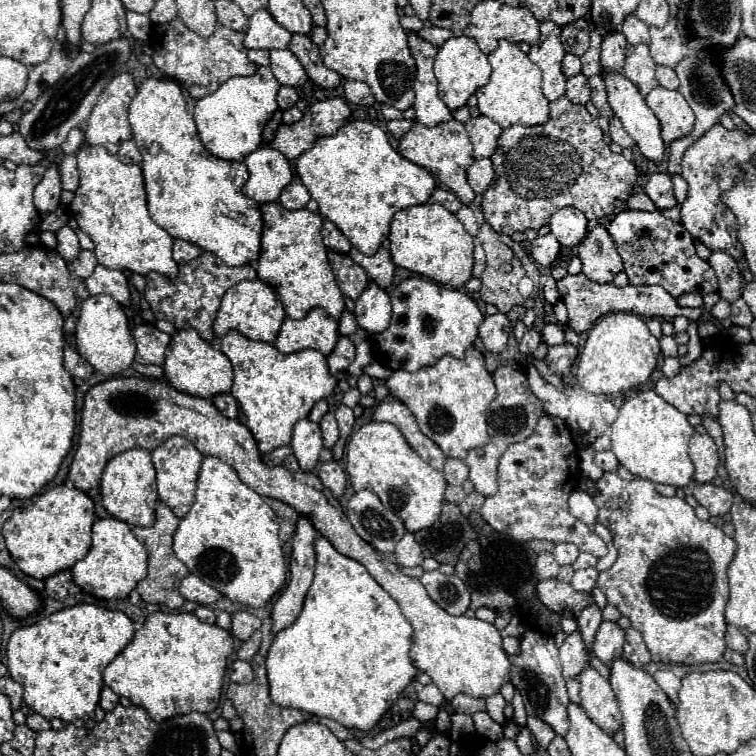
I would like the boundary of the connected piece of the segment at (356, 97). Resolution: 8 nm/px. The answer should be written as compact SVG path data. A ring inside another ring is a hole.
M355 80L345 82L345 98L347 102L357 106L371 106L375 102L371 88L365 82L355 82Z

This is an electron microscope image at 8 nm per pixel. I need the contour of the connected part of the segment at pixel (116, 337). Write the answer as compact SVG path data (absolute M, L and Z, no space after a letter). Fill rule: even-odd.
M97 294L97 296L89 296L87 300L83 300L77 330L75 330L75 338L77 338L77 352L95 370L99 370L107 376L119 374L133 364L135 350L137 350L135 340L131 336L129 322L127 322L127 316L125 316L121 304L117 304L117 300L113 300L111 296Z

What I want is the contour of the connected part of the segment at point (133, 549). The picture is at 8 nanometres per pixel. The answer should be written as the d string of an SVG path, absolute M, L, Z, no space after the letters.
M103 518L93 524L93 544L83 560L71 568L73 582L103 600L124 599L147 576L147 550L133 536L129 524L117 518Z

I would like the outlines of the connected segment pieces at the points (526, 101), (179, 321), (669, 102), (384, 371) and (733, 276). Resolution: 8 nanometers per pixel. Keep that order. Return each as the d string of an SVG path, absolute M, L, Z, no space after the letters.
M499 40L497 50L489 54L489 64L493 68L491 80L475 92L481 114L495 120L501 128L509 128L513 124L545 124L545 120L550 118L550 101L541 92L541 70L529 60L529 56L515 42Z
M203 252L197 260L191 260L189 264L179 266L179 276L175 280L169 280L167 276L161 276L157 272L151 272L147 278L145 288L145 300L149 302L153 314L161 320L171 322L177 330L181 328L197 328L199 336L207 342L213 338L213 320L219 310L223 294L241 280L253 280L257 278L255 268L251 264L231 268L227 266L219 256L211 252Z
M663 86L653 88L647 94L647 106L657 116L661 124L661 138L667 144L687 136L693 130L693 110L677 90L667 90Z
M369 364L365 370L363 370L367 376L371 376L371 378L389 378L389 374L391 374L391 370L389 368L385 368L385 366L381 366L381 364Z
M713 252L709 256L709 264L717 274L719 280L719 296L727 302L735 302L741 296L743 278L737 268L737 262L727 252Z

